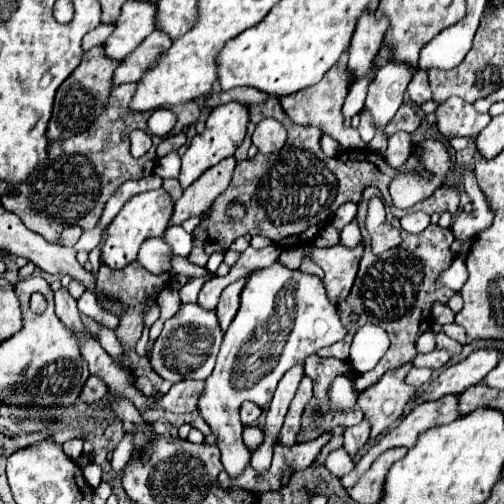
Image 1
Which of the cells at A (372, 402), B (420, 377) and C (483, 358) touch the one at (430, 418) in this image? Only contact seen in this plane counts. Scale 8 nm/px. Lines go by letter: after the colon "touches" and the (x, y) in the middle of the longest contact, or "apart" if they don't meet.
A: touches (389, 428)
B: apart
C: touches (437, 400)

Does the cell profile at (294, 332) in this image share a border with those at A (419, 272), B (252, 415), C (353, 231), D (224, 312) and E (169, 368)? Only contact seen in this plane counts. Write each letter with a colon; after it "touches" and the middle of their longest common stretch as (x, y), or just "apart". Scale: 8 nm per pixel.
A: touches (336, 341)
B: touches (241, 406)
C: apart
D: touches (239, 304)
E: touches (216, 356)

